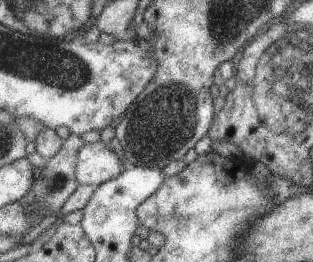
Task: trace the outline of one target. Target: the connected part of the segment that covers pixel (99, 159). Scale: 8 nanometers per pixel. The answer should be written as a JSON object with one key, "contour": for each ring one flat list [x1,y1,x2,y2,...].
{"contour":[[102,141,94,144,85,143,77,152,77,163,75,164,75,176,78,185,92,185,94,188,115,179,129,167,127,162,121,162,121,158,111,150,109,145]]}

